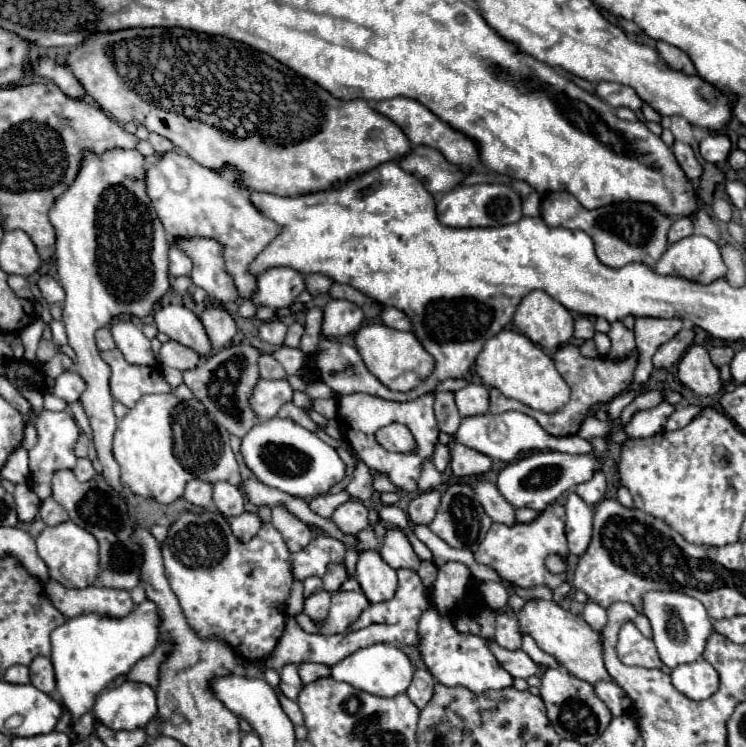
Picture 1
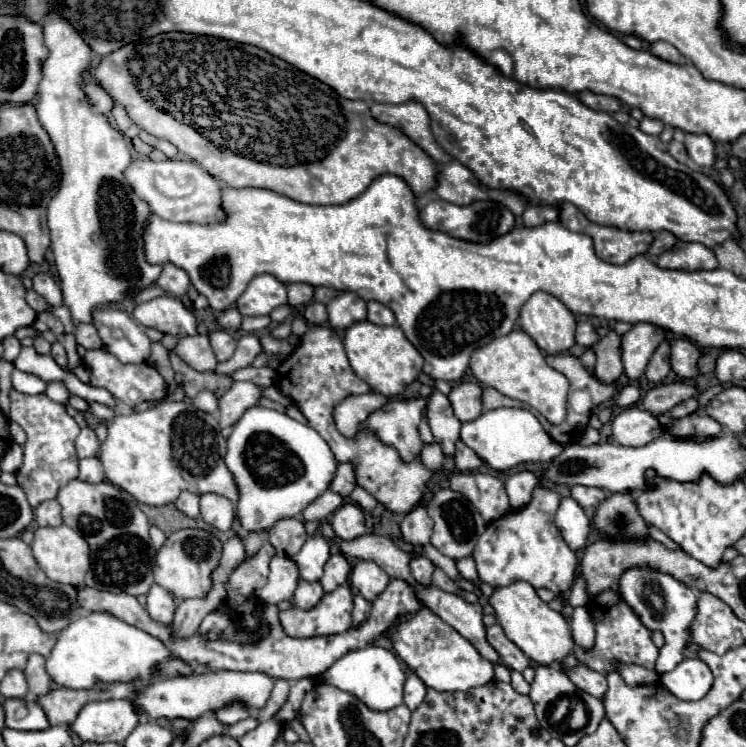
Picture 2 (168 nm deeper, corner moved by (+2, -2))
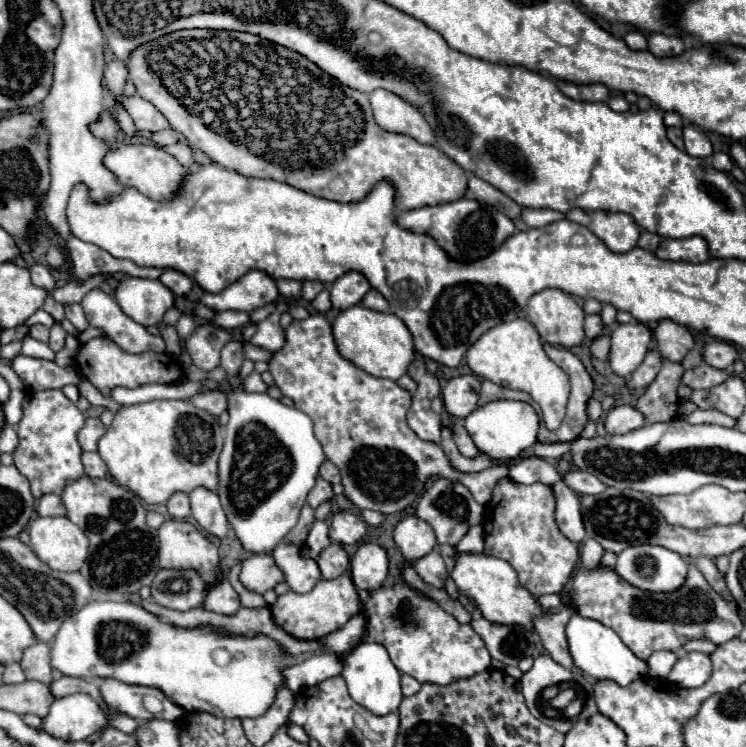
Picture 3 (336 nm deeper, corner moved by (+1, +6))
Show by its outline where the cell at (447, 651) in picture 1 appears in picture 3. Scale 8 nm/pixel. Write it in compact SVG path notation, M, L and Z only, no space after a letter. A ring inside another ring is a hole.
M406 582L370 592L362 606L362 614L366 618L366 628L360 642L382 644L394 666L422 684L450 684L458 678L470 678L490 668L490 654L470 624L460 624L452 614L438 606L438 602L426 598ZM406 604L410 606L408 614Z

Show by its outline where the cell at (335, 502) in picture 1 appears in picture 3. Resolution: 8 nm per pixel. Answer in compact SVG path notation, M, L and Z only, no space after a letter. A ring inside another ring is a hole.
M318 476L316 486L310 490L306 502L308 502L312 508L318 508L324 500L330 500L330 498L332 498L332 486L330 486L326 480L322 480L322 478Z

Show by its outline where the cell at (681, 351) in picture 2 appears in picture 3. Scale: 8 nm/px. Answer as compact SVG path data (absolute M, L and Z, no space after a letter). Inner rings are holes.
M660 320L654 328L654 338L660 354L672 362L680 362L694 346L694 338L688 328L672 320Z

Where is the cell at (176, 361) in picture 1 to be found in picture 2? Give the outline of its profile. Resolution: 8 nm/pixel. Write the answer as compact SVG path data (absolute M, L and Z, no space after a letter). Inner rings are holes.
M197 334L197 336L185 336L179 338L177 346L173 348L173 352L185 360L193 370L197 372L205 372L205 370L213 370L217 366L215 354L209 346L209 340L205 334Z

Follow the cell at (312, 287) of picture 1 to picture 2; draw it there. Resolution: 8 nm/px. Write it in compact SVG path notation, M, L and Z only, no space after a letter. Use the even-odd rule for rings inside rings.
M289 284L287 294L289 294L289 304L291 306L301 306L313 302L313 292L315 288L311 284Z

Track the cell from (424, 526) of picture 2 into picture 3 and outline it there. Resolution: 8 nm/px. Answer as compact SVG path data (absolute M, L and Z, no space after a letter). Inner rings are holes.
M406 516L394 528L394 544L406 562L416 562L430 554L436 546L436 536L430 524L416 516Z

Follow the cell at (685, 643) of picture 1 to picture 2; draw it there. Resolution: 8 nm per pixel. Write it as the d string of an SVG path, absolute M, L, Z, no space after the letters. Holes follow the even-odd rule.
M633 568L621 576L621 598L633 608L633 612L647 628L659 630L663 634L665 644L659 650L657 658L659 674L673 670L681 660L685 660L687 644L691 642L691 624L697 616L697 596L691 588L667 574L653 572L647 568Z

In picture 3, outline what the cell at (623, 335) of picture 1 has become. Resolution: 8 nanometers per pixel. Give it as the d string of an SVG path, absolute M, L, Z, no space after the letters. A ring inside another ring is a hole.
M606 334L598 336L598 338L592 342L590 352L592 352L594 358L598 358L598 360L606 360L606 358L608 358L608 352L610 352L610 336L606 336Z

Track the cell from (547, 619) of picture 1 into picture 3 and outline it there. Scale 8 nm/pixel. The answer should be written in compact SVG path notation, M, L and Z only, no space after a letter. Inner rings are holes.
M454 552L454 568L450 572L450 578L456 582L460 592L474 602L476 610L480 610L480 614L490 622L520 624L532 630L532 620L544 614L536 598L526 588L520 586L512 566L500 558L486 556L484 552L480 554Z

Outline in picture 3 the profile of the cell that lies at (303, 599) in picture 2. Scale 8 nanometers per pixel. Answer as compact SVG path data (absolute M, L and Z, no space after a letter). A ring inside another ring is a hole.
M280 542L274 548L274 560L278 564L278 568L282 570L286 584L294 590L294 592L310 592L314 588L314 584L320 580L320 570L316 560L302 556L302 544L288 544L288 542Z

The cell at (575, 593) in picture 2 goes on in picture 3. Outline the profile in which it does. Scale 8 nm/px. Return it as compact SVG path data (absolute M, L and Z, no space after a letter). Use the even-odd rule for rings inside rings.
M586 538L582 542L582 546L580 546L580 562L582 562L584 568L596 568L600 564L602 556L604 556L604 548L596 540Z

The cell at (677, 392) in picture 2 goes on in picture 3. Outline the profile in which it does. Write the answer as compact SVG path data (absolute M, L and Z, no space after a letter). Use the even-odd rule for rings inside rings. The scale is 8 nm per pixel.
M702 364L698 368L686 370L684 376L682 376L682 384L690 386L694 390L696 388L714 388L714 386L722 384L728 378L730 378L728 370L718 370L718 368L712 368L708 364Z

